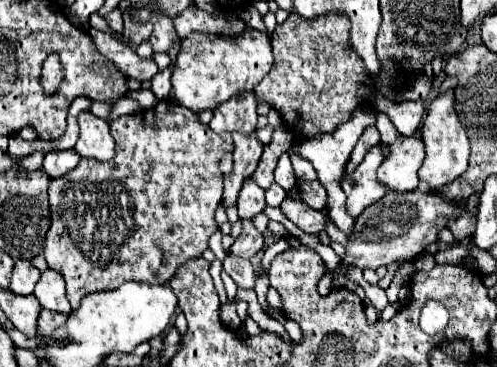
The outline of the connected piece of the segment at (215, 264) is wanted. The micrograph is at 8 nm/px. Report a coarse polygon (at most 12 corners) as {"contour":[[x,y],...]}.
{"contour":[[222,261],[210,263],[221,305],[227,302],[227,294],[221,279]]}

